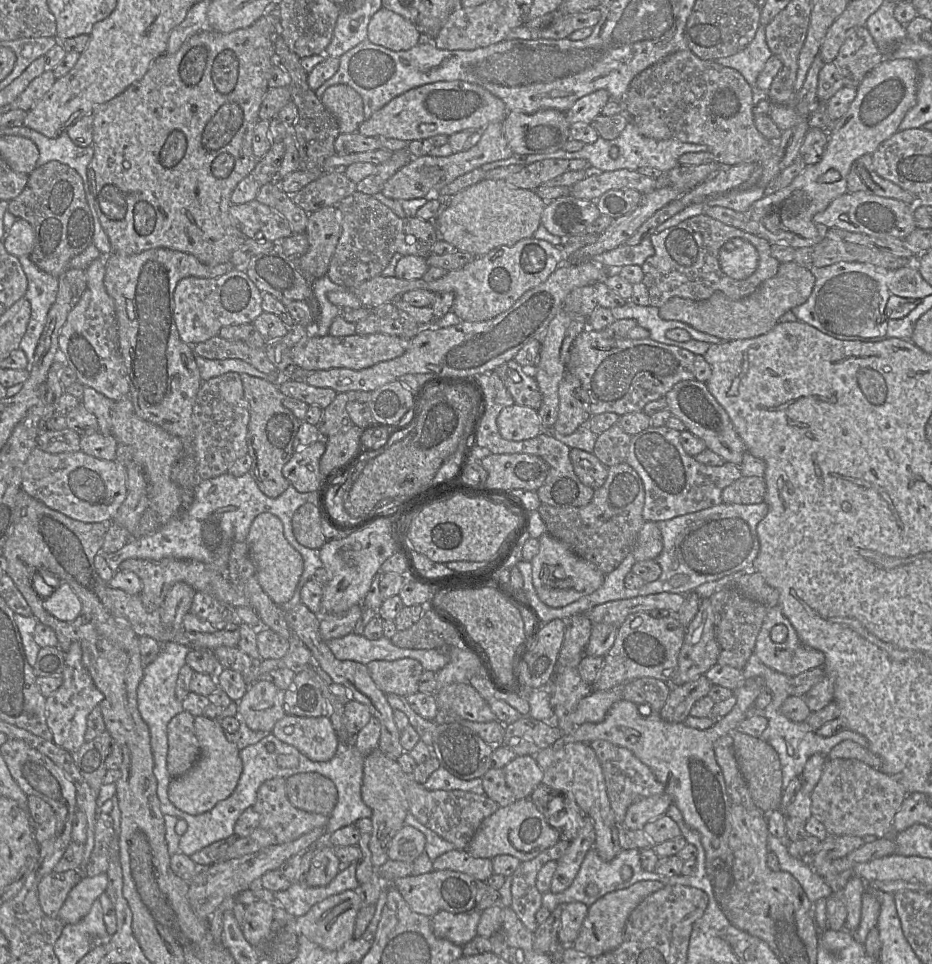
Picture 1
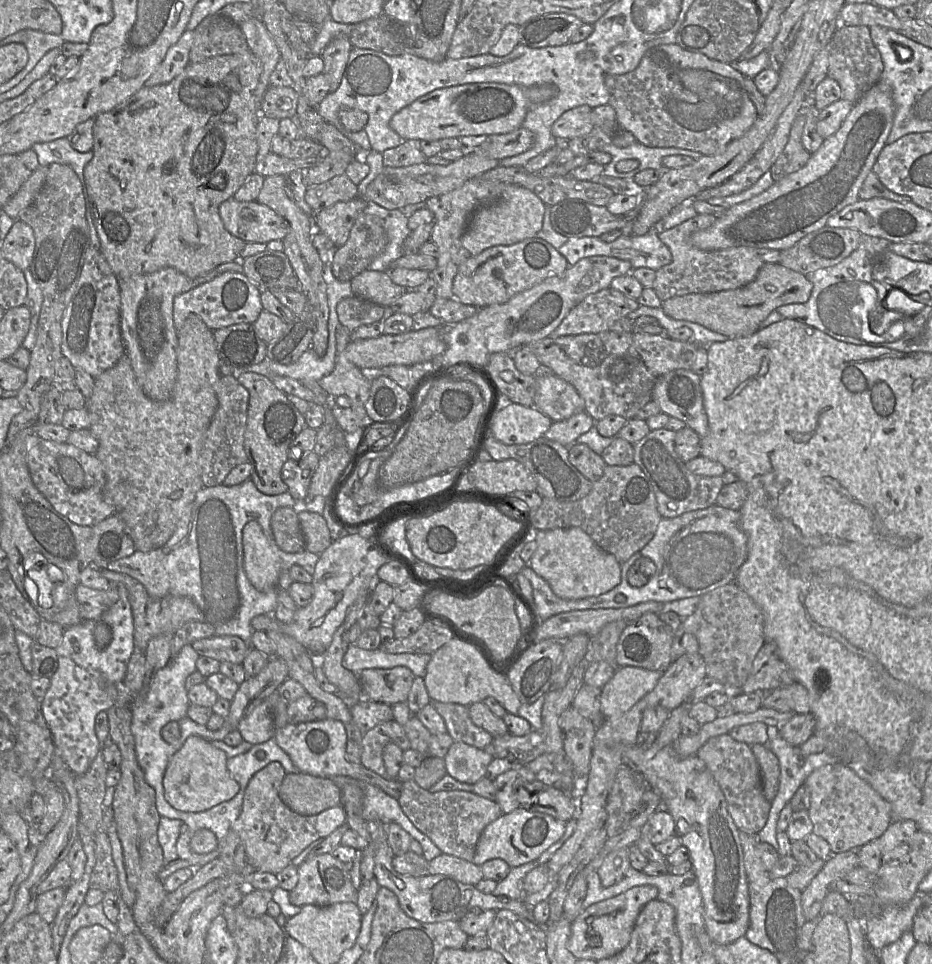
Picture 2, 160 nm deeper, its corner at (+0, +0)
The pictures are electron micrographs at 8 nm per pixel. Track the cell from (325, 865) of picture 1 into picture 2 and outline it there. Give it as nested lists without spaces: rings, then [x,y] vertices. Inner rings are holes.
[[[325,853],[312,859],[306,859],[298,867],[298,883],[289,892],[289,899],[291,904],[300,907],[305,905],[330,906],[342,902],[356,903],[357,892],[345,864],[331,853]]]

